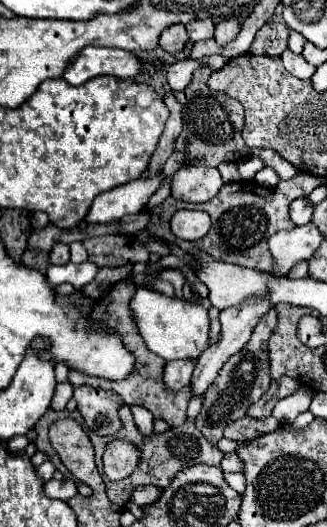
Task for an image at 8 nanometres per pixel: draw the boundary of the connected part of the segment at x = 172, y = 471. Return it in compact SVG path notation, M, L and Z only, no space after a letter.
M124 405L120 409L120 419L122 419L122 429L118 433L120 439L126 439L130 443L134 443L140 451L140 463L136 467L136 471L118 481L118 483L112 483L104 477L104 483L106 483L106 493L108 493L108 499L120 507L126 505L128 501L128 493L138 487L138 485L156 485L156 487L168 487L168 483L172 483L174 475L186 467L192 467L192 465L198 465L198 463L206 463L206 465L220 465L224 453L220 453L220 449L216 445L210 445L204 435L196 429L194 425L194 419L188 419L182 427L174 427L174 429L168 429L164 435L152 435L152 437L142 437L140 431L136 429L134 421L132 421L132 411L128 405Z

